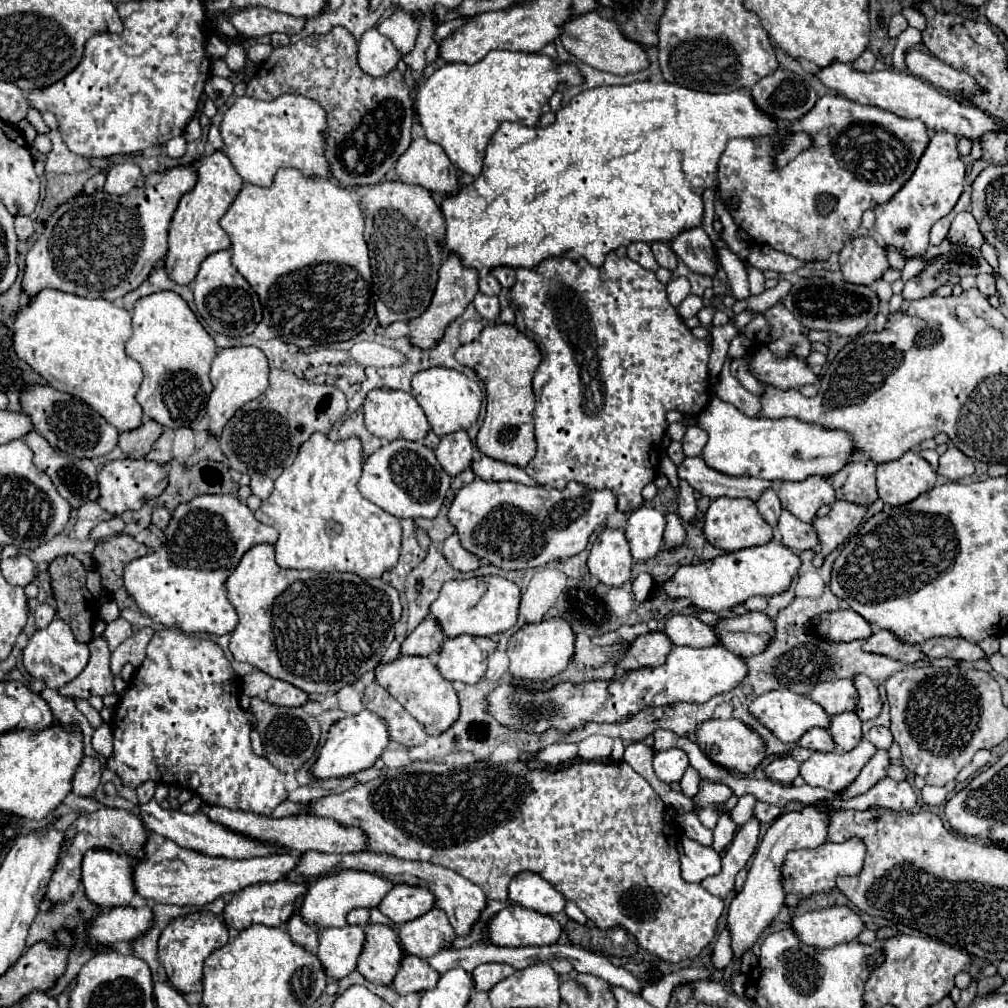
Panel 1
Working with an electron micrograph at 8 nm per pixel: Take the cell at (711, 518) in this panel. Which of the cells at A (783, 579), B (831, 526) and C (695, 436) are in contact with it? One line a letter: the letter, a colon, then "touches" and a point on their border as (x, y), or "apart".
A: touches (748, 547)
B: apart
C: apart

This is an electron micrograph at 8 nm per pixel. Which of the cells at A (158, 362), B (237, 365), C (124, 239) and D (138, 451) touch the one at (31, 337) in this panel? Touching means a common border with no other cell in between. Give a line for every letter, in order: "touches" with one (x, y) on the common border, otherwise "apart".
A: touches (138, 363)
B: apart
C: touches (76, 294)
D: touches (134, 428)

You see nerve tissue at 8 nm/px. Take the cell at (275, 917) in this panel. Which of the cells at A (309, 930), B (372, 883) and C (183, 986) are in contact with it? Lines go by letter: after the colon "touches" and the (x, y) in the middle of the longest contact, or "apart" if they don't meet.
A: touches (289, 917)
B: touches (301, 897)
C: touches (225, 924)

